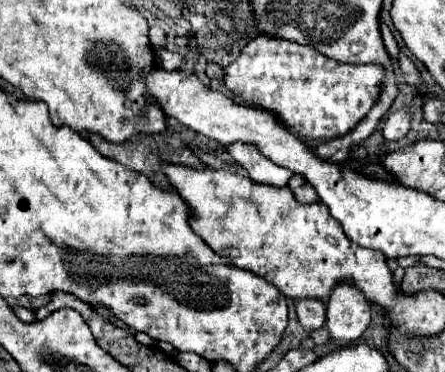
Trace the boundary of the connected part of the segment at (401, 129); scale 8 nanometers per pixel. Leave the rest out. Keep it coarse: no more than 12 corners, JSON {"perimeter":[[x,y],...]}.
{"perimeter":[[408,111],[388,115],[382,133],[388,141],[406,137]]}

